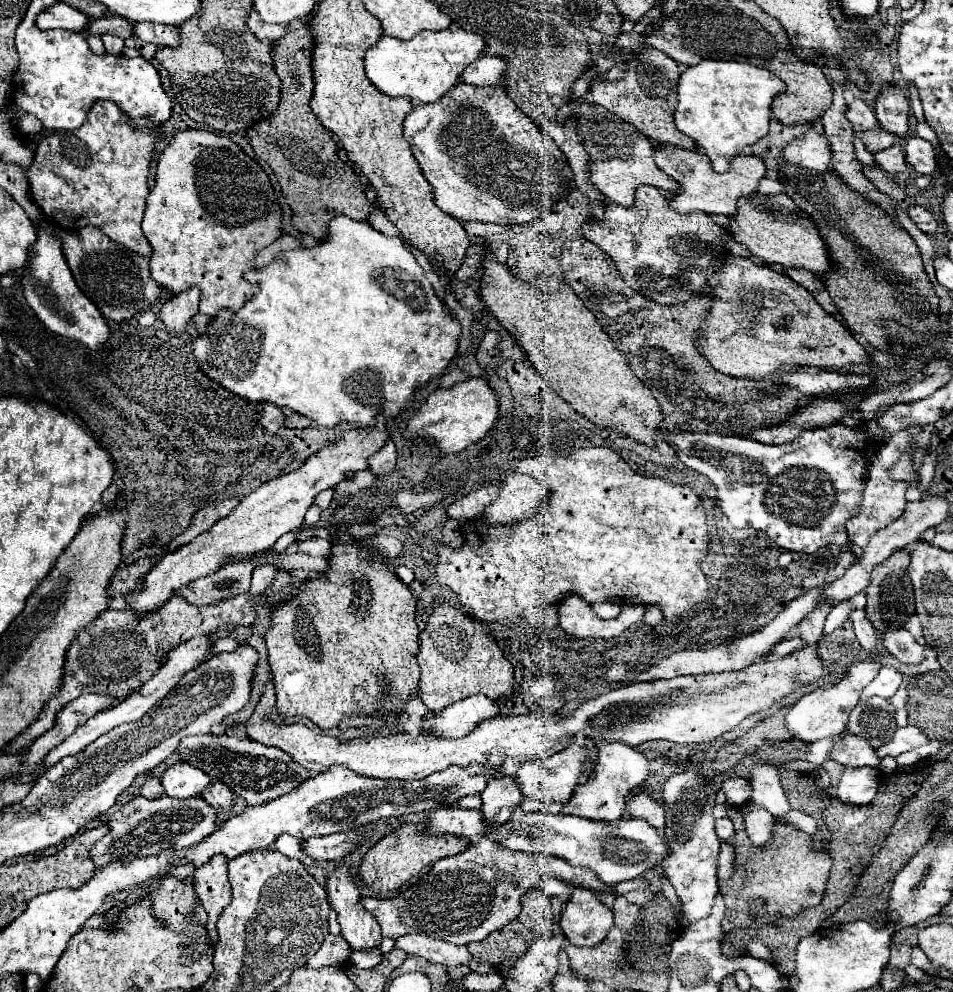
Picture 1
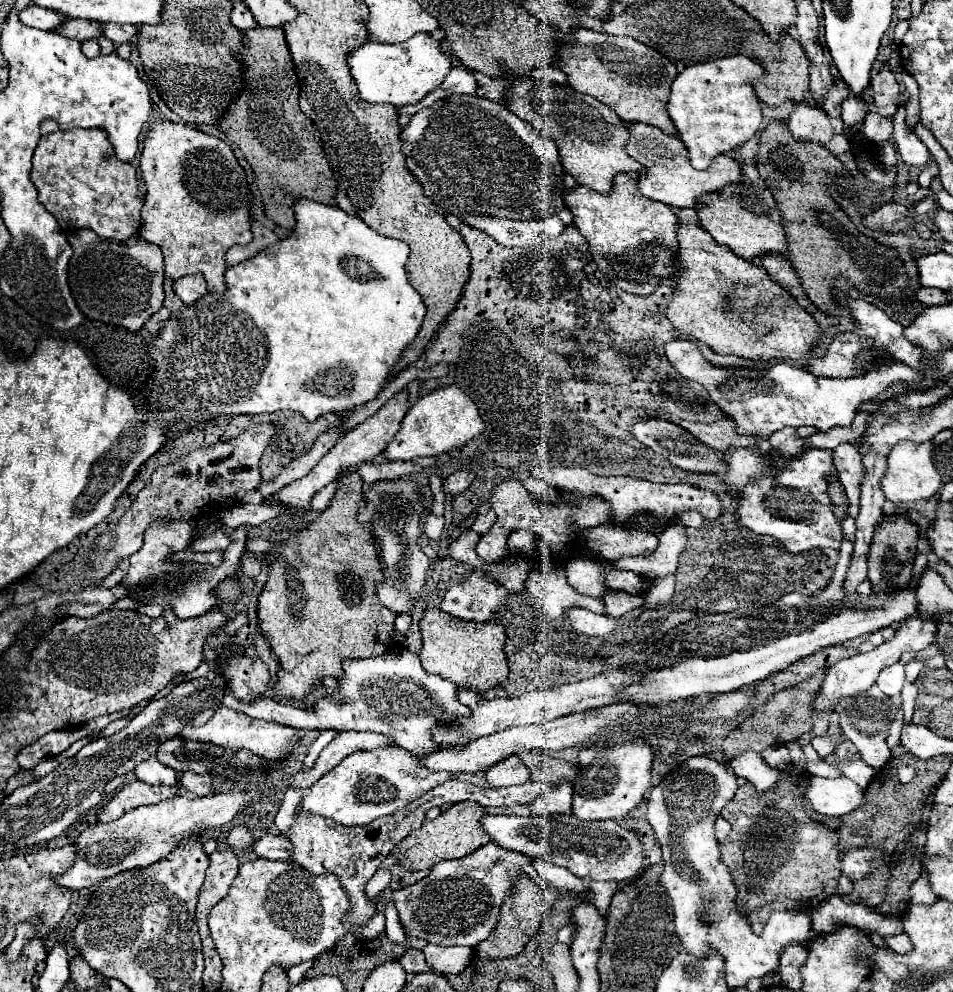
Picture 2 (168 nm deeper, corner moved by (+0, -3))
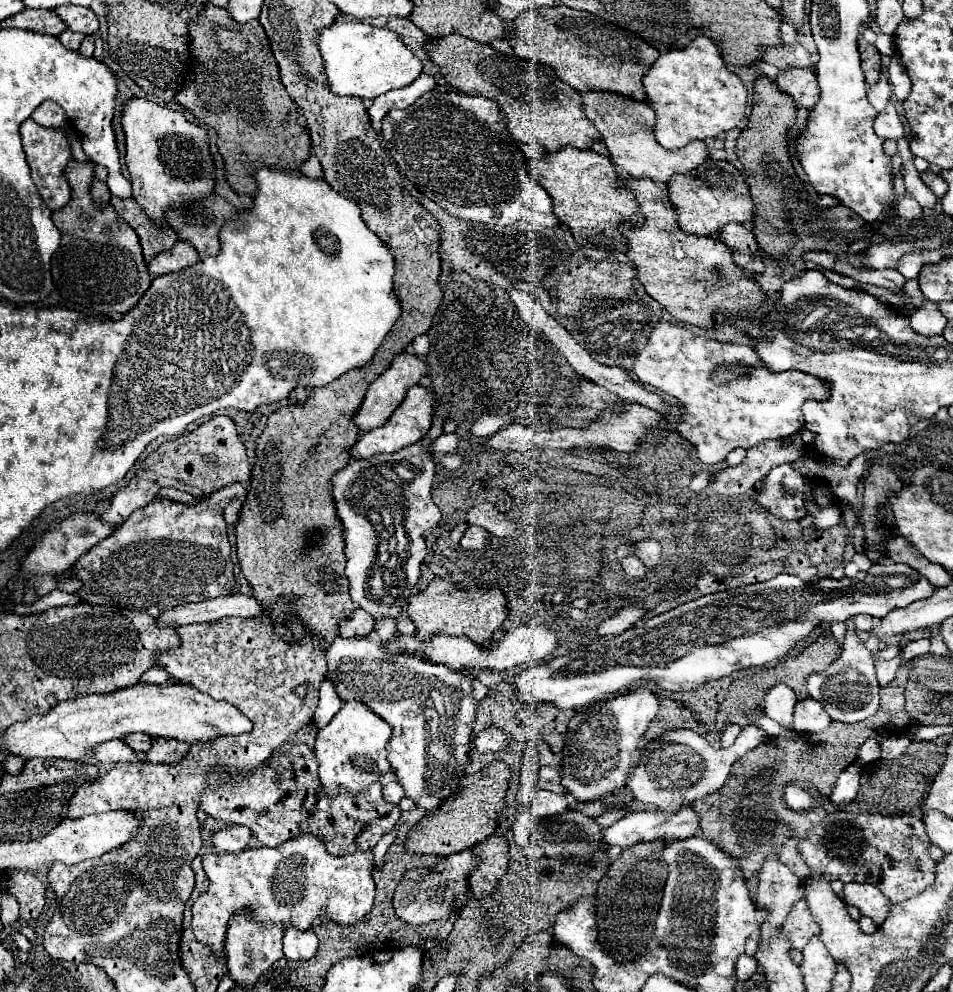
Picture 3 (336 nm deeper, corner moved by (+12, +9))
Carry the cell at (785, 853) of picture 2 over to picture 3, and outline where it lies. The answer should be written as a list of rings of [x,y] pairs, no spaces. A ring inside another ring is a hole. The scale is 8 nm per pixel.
[[[902,662],[900,670],[896,672],[896,678],[888,686],[880,686],[880,694],[882,694],[880,708],[866,722],[860,722],[860,724],[832,722],[822,732],[804,732],[804,734],[796,734],[796,738],[782,738],[782,736],[768,738],[764,744],[760,744],[762,754],[748,752],[732,766],[728,780],[716,792],[692,802],[692,808],[700,818],[700,828],[704,836],[720,844],[720,848],[726,850],[728,854],[736,856],[746,878],[756,876],[762,868],[764,858],[772,852],[770,820],[784,820],[792,824],[794,836],[780,848],[780,858],[782,862],[788,862],[788,868],[792,868],[792,872],[800,880],[808,880],[810,870],[800,858],[796,846],[798,846],[798,840],[806,836],[806,830],[820,822],[820,816],[812,808],[802,812],[788,808],[784,800],[784,788],[788,784],[796,784],[798,780],[817,778],[817,790],[823,796],[830,796],[842,768],[850,766],[850,762],[856,760],[856,750],[860,744],[864,744],[868,738],[882,742],[888,736],[906,734],[912,722],[904,708],[904,702],[906,702],[904,692],[908,684],[910,664],[912,662]]]

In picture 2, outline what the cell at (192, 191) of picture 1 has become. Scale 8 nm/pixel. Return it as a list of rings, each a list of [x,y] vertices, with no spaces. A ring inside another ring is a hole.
[[[156,122],[144,140],[140,170],[146,184],[142,206],[140,236],[156,244],[164,254],[164,274],[172,280],[188,274],[202,274],[208,292],[224,294],[226,290],[226,260],[224,254],[232,244],[252,242],[252,190],[246,180],[244,168],[238,164],[228,142],[208,136],[192,126],[174,122]]]

